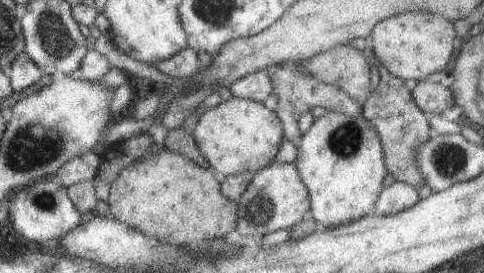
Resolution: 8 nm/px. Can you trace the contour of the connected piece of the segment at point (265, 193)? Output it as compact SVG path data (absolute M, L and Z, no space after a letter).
M273 161L255 172L248 188L237 198L238 220L236 230L242 236L266 236L282 228L291 228L302 221L310 208L306 186L293 162Z

